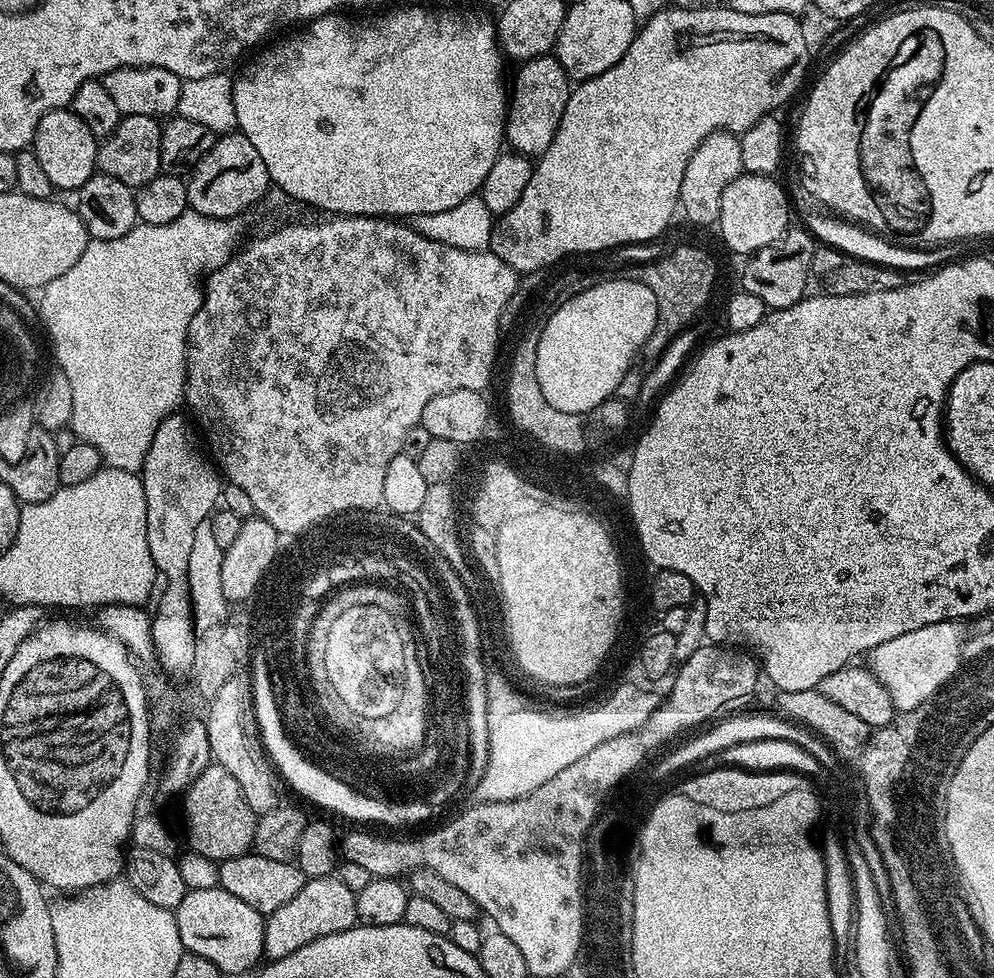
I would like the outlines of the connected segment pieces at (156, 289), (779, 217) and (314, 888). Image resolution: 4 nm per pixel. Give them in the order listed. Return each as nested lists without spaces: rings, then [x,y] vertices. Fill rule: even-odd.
[[[194,211],[183,212],[174,222],[165,224],[141,224],[137,223],[122,238],[110,238],[109,240],[89,239],[86,250],[82,250],[82,258],[66,270],[54,282],[45,284],[40,296],[40,316],[44,319],[44,328],[52,339],[52,348],[56,351],[56,360],[59,371],[66,374],[70,381],[70,390],[74,394],[74,410],[72,411],[72,423],[70,432],[81,444],[94,446],[98,450],[101,461],[110,468],[127,468],[128,471],[139,473],[144,466],[144,459],[150,450],[150,442],[154,442],[154,430],[167,416],[173,415],[178,406],[181,407],[185,399],[185,368],[187,366],[188,327],[195,312],[200,309],[202,299],[202,280],[205,274],[216,268],[221,268],[227,260],[237,251],[240,240],[239,219],[223,220],[222,218],[206,218],[206,214],[198,214]]]
[[[744,172],[726,190],[722,190],[722,206],[718,227],[724,244],[732,252],[737,252],[741,258],[747,258],[753,252],[762,250],[762,246],[770,246],[782,238],[782,234],[790,227],[788,221],[790,212],[790,197],[785,185],[772,176],[759,176],[753,172]]]
[[[339,875],[314,876],[305,879],[302,890],[290,898],[264,921],[264,956],[269,961],[286,958],[294,950],[302,950],[314,938],[326,938],[326,934],[338,934],[342,930],[357,927],[356,893],[340,881]]]

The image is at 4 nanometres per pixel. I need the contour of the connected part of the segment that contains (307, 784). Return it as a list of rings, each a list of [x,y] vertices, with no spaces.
[[[261,650],[255,651],[250,658],[250,675],[252,677],[252,697],[254,698],[254,710],[256,711],[256,721],[260,727],[260,738],[264,741],[264,748],[268,751],[273,765],[281,777],[292,783],[292,788],[296,792],[301,792],[308,800],[313,800],[320,808],[329,808],[337,817],[348,812],[344,817],[345,821],[356,822],[365,820],[371,822],[372,819],[383,815],[384,808],[380,804],[366,804],[365,800],[360,800],[360,792],[355,787],[344,784],[338,778],[332,776],[328,770],[320,769],[316,764],[304,764],[300,768],[301,749],[288,741],[288,736],[284,733],[285,717],[281,713],[281,706],[278,697],[271,686],[270,674],[267,670],[265,653]]]

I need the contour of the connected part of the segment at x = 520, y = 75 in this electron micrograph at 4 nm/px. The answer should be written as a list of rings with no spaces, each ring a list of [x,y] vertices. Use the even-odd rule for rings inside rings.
[[[555,55],[539,56],[533,60],[523,61],[516,72],[516,81],[510,84],[508,101],[508,119],[504,122],[504,138],[511,151],[529,158],[538,158],[554,142],[554,134],[562,122],[562,110],[566,110],[570,81],[566,70],[556,61]]]

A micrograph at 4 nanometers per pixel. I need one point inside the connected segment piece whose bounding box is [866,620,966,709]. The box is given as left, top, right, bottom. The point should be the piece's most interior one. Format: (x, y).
(910, 666)

